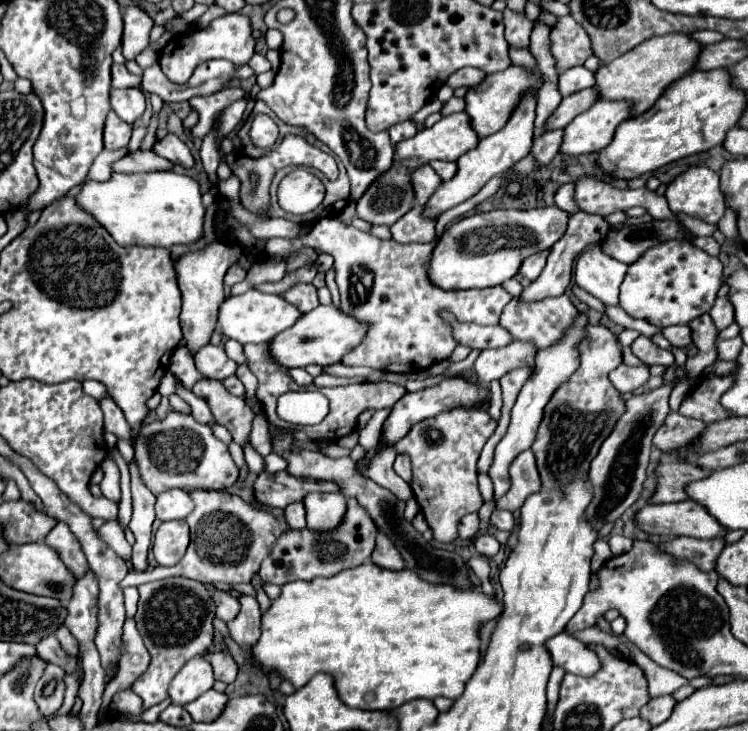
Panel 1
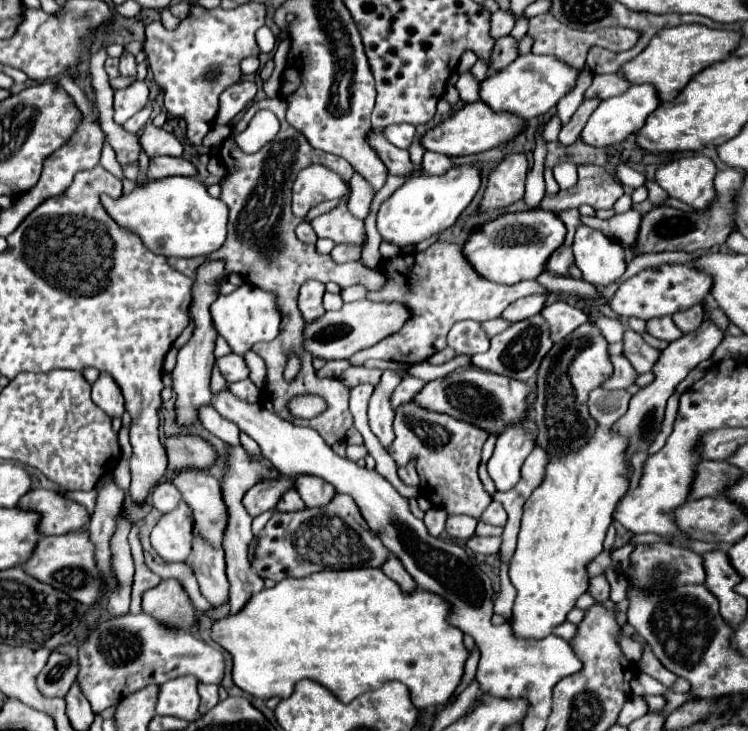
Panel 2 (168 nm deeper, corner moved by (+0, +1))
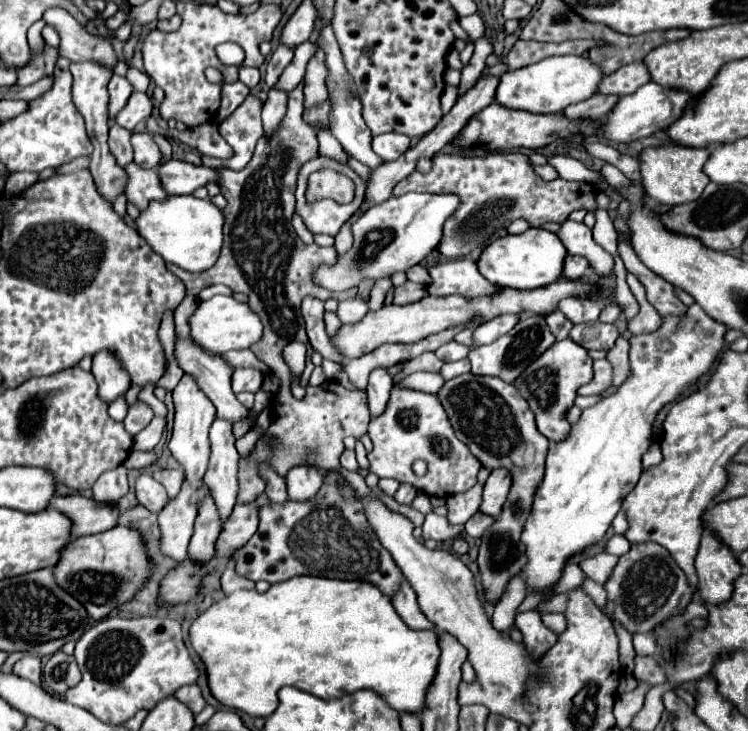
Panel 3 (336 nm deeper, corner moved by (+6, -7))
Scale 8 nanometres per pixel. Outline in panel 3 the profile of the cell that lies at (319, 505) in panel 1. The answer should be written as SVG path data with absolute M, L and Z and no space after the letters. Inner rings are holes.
M297 465L297 467L291 467L287 471L285 483L287 483L289 499L305 501L305 499L311 499L319 491L319 487L323 483L323 477L315 467Z

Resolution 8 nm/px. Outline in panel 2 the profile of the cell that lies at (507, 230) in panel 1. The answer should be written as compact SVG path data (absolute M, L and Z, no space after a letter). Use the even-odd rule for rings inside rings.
M545 209L503 213L467 237L463 245L463 257L483 279L513 285L525 279L535 279L539 273L543 273L547 257L563 243L565 233L567 231L561 219Z

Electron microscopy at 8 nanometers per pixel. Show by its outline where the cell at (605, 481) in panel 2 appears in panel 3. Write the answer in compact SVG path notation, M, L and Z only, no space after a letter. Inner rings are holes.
M693 303L687 307L685 315L665 315L657 331L649 335L641 333L631 337L629 341L631 373L625 379L625 383L613 395L607 395L601 401L597 401L593 407L583 409L579 421L571 427L569 437L549 445L545 479L535 495L533 511L525 523L525 531L521 537L521 541L527 545L527 555L529 555L529 563L523 569L529 591L549 589L561 577L561 571L571 555L597 543L605 535L613 517L621 511L625 495L629 495L629 491L639 481L639 475L643 471L641 459L649 451L653 421L657 413L665 405L673 403L679 395L689 391L693 385L701 383L711 373L713 363L723 353L725 333L727 327L723 323L717 323L715 319L705 315L701 307L697 307L697 303Z

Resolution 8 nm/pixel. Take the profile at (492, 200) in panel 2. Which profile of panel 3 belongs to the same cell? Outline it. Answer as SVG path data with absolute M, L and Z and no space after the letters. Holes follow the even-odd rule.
M489 151L485 155L463 153L439 153L433 157L429 173L413 171L407 179L393 189L395 197L409 191L419 193L453 193L459 197L459 207L443 225L443 237L437 251L447 259L465 257L471 251L487 245L493 233L503 231L515 219L525 219L531 227L541 227L547 221L563 223L571 211L587 209L595 211L597 189L591 183L573 183L565 179L543 181L529 165L529 157L523 153Z

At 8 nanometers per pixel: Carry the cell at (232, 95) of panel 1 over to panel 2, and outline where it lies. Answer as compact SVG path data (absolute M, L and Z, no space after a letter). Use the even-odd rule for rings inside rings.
M247 3L237 9L201 9L197 5L191 7L191 13L187 19L181 21L181 25L173 31L167 31L161 21L149 23L145 31L145 53L149 67L155 75L155 81L165 89L165 108L174 118L184 119L187 123L186 137L193 145L201 145L204 137L211 130L218 108L219 97L231 85L241 78L240 62L249 55L259 55L259 47L255 43L255 31L265 23L265 5L263 3ZM210 70L219 71L215 79L207 79L206 74Z

